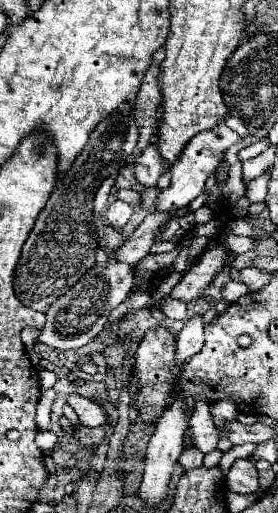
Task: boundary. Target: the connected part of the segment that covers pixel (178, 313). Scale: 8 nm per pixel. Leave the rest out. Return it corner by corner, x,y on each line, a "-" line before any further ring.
165,301
163,313
171,319
187,319
187,311
183,307
183,301

